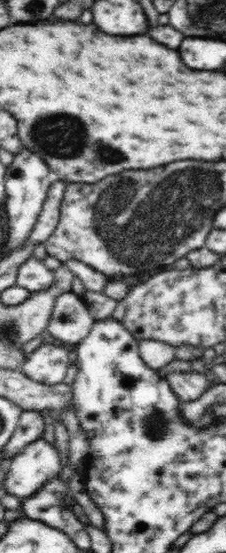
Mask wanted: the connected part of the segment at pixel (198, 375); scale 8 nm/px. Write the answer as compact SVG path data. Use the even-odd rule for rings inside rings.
M202 361L195 363L195 366L191 372L178 370L164 377L180 402L196 401L209 387L208 377L201 370Z

